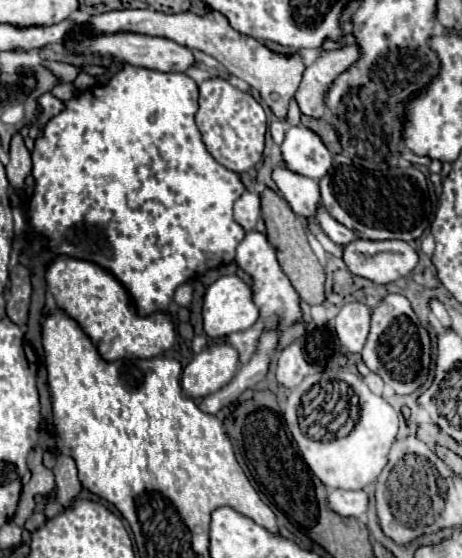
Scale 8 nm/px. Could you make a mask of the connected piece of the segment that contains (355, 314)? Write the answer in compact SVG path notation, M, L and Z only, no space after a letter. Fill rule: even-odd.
M362 302L344 304L336 316L336 334L344 348L350 352L362 352L368 330L370 330L372 310Z

